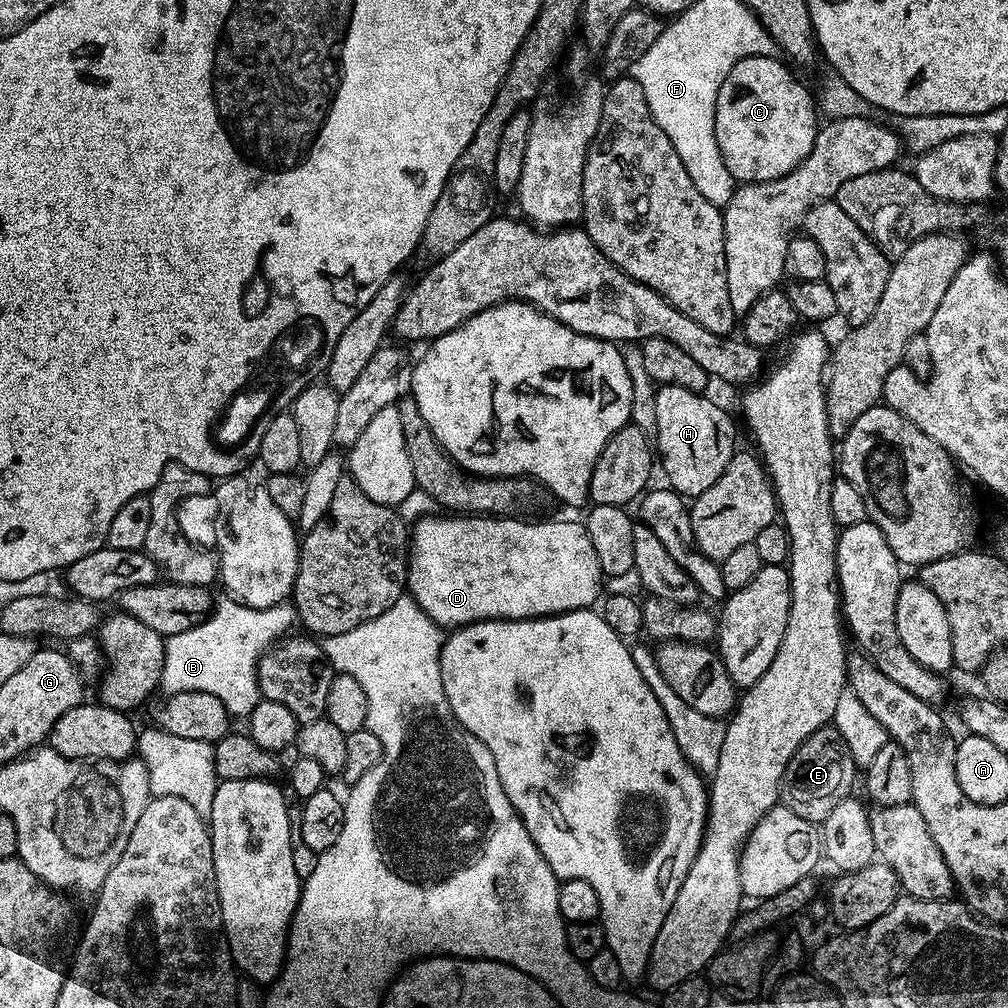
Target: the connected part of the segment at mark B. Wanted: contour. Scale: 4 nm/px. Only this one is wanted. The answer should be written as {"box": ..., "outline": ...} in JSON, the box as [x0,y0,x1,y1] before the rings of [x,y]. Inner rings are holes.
{"box":[160,598,293,714],"outline":[[[227,598],[215,605],[214,611],[198,626],[183,629],[181,633],[167,637],[164,642],[164,665],[160,675],[160,688],[173,696],[179,692],[205,692],[214,694],[225,706],[229,713],[243,712],[249,714],[261,702],[260,684],[256,680],[256,665],[260,655],[267,652],[273,642],[279,641],[293,627],[288,621],[291,603],[275,604],[269,608],[251,608],[241,604],[235,598]]]}

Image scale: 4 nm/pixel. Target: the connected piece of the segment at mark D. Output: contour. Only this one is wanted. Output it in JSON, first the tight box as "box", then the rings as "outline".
{"box":[407,514,605,626],"outline":[[[444,514],[448,516],[424,516],[417,522],[416,528],[411,529],[410,532],[410,555],[408,557],[408,587],[407,591],[410,593],[412,599],[418,602],[418,606],[433,622],[441,626],[463,626],[465,624],[479,624],[481,620],[534,620],[537,618],[543,618],[545,616],[558,616],[562,612],[577,612],[579,608],[591,609],[592,604],[601,599],[602,596],[602,581],[605,579],[602,566],[598,566],[598,554],[594,551],[594,542],[590,542],[590,534],[587,527],[583,523],[580,524],[576,520],[540,520],[537,524],[531,524],[528,520],[520,520],[524,518],[501,518],[495,514]]]}

